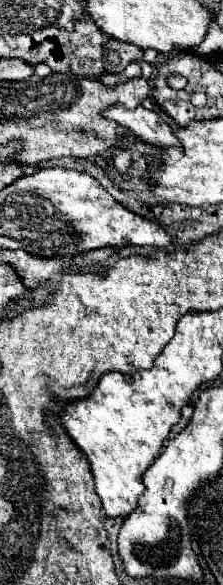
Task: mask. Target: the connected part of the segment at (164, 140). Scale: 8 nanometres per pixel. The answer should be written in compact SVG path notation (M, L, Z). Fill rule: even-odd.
M115 105L115 107L105 109L103 115L127 127L129 131L133 131L139 139L143 139L143 143L151 143L157 147L177 147L179 145L179 141L175 139L173 127L165 119L161 119L159 113L147 111L141 105L133 111Z

